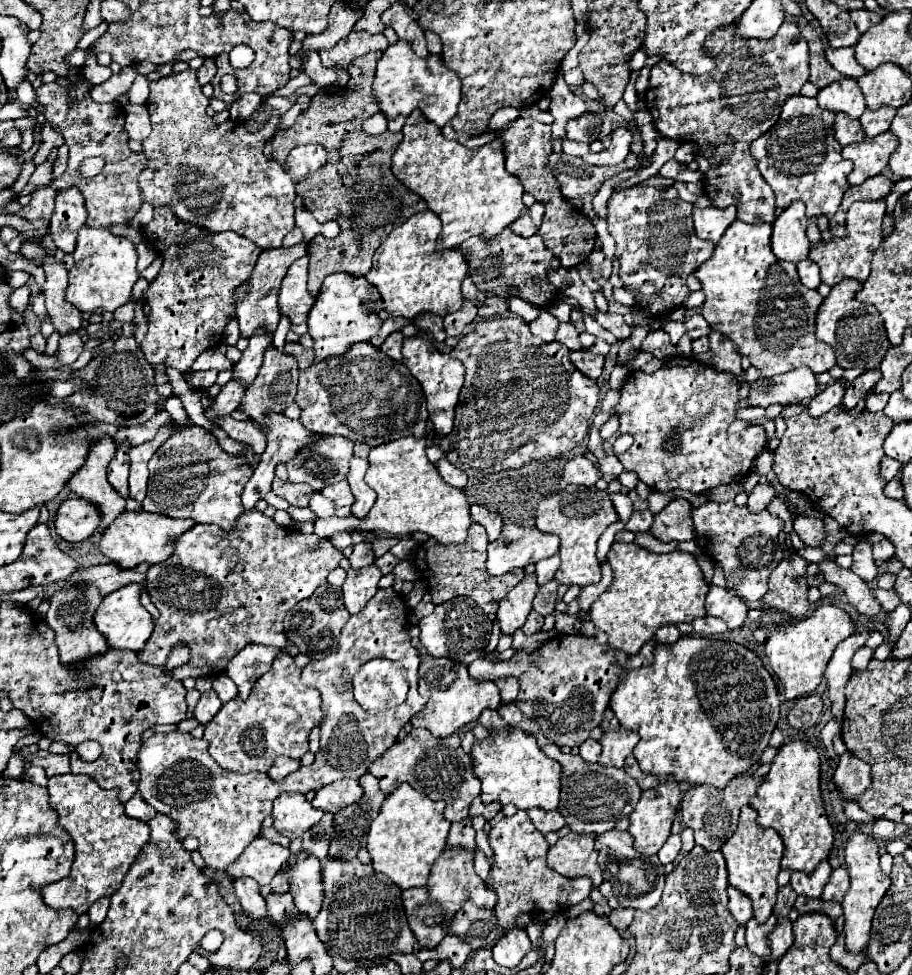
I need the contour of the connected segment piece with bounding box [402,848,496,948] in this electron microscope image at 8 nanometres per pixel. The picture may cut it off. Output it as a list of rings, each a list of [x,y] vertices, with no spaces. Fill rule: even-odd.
[[[446,848],[442,856],[432,866],[432,874],[426,886],[422,888],[408,888],[402,892],[404,910],[408,914],[410,930],[414,932],[416,940],[426,946],[438,946],[440,940],[448,932],[448,924],[452,922],[454,914],[462,908],[464,902],[474,902],[480,908],[492,910],[496,904],[496,892],[488,890],[484,880],[474,872],[474,852],[472,850],[450,850]]]

